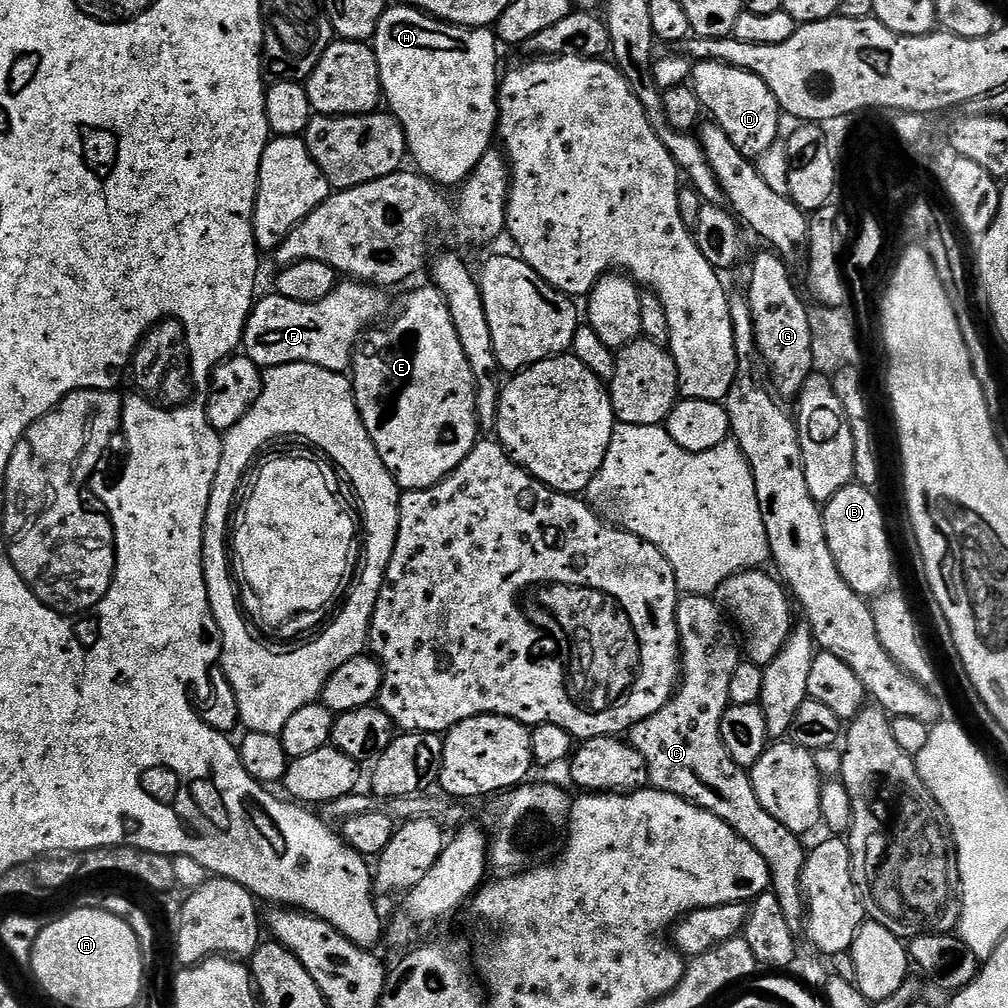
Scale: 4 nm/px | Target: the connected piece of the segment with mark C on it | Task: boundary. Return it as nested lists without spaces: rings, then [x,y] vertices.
[[[684,594],[679,597],[676,605],[676,625],[680,635],[680,679],[674,693],[658,710],[658,714],[650,714],[642,722],[638,722],[630,730],[630,743],[646,758],[648,778],[651,787],[660,792],[669,792],[705,808],[710,814],[722,818],[737,832],[762,858],[766,858],[766,866],[772,875],[770,891],[778,898],[790,930],[799,933],[806,924],[806,905],[804,903],[804,887],[802,886],[802,870],[806,847],[797,833],[786,830],[778,818],[766,814],[762,810],[762,802],[758,802],[758,794],[754,794],[751,775],[740,768],[730,758],[726,746],[722,742],[722,714],[730,707],[728,691],[730,678],[734,678],[734,670],[742,663],[742,648],[738,643],[738,632],[730,623],[723,608],[712,596],[694,596]]]

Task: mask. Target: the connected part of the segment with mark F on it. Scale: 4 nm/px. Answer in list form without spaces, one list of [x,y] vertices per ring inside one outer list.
[[[351,278],[341,279],[322,302],[290,302],[290,298],[269,294],[265,300],[257,299],[248,316],[243,351],[261,370],[283,364],[313,364],[331,372],[347,373],[356,345],[370,326],[389,315],[388,300],[383,295],[387,296],[379,287]]]

